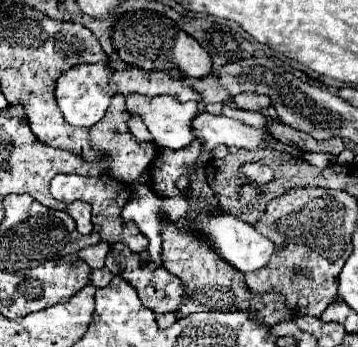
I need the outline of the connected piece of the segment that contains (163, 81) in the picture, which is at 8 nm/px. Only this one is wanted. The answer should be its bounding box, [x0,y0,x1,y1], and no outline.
[55,63,202,127]

